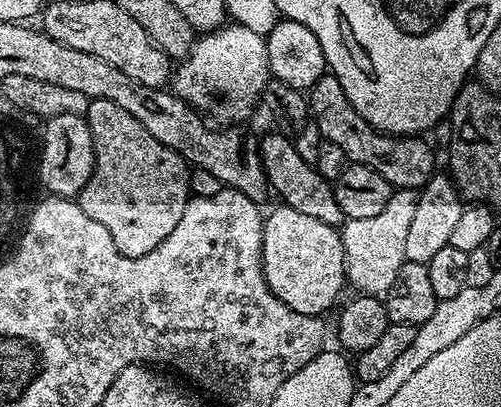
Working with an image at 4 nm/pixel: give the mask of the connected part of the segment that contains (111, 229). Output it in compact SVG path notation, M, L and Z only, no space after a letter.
M91 100L86 118L94 141L96 164L79 193L80 208L86 217L98 221L114 237L114 245L122 254L137 259L150 253L150 249L158 249L182 218L190 198L189 164L179 151L162 145L158 137L150 137L114 101Z

